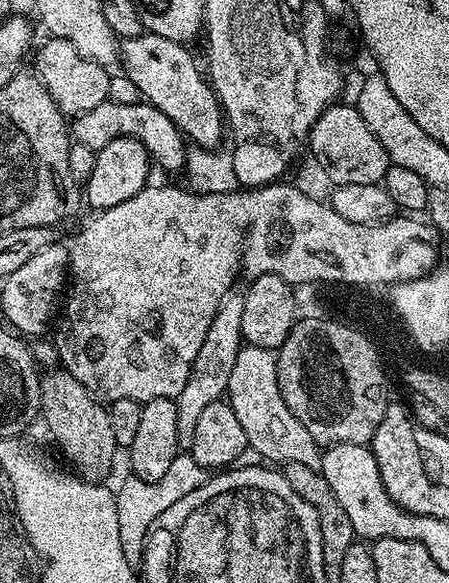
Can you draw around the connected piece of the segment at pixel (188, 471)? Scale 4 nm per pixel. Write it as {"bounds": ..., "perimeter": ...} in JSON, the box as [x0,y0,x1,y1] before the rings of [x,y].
{"bounds":[115,453,207,567],"perimeter":[[[180,453],[159,480],[147,481],[134,475],[127,477],[115,491],[117,523],[120,530],[121,551],[124,552],[126,561],[137,567],[142,564],[144,543],[147,541],[148,527],[152,521],[166,508],[177,503],[178,499],[183,499],[189,492],[203,485],[207,480],[207,471],[201,468],[189,453]]]}

